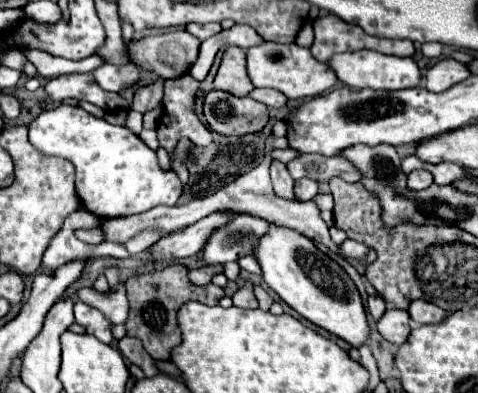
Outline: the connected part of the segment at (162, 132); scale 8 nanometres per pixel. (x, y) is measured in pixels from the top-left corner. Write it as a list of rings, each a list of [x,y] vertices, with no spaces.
[[[184,74],[180,78],[172,78],[172,80],[164,82],[164,100],[162,100],[162,104],[164,104],[164,118],[158,124],[158,142],[168,152],[172,152],[172,148],[176,146],[176,142],[180,138],[190,138],[196,146],[210,146],[212,144],[212,130],[206,128],[198,120],[198,114],[194,110],[198,88],[200,88],[200,82],[194,80],[190,74]]]

